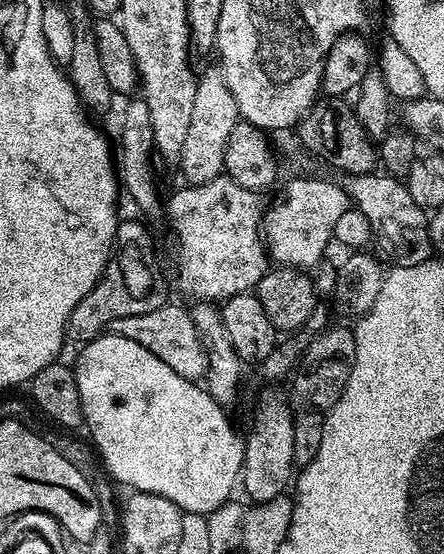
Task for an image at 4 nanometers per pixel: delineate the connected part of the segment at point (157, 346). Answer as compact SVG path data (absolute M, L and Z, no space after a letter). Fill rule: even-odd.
M165 302L157 310L149 310L149 314L117 318L109 328L114 335L129 338L140 346L145 346L145 350L157 354L157 358L161 358L165 366L177 370L181 378L199 382L207 375L207 351L203 348L197 326L193 326L193 318L186 307L183 309L179 304Z

